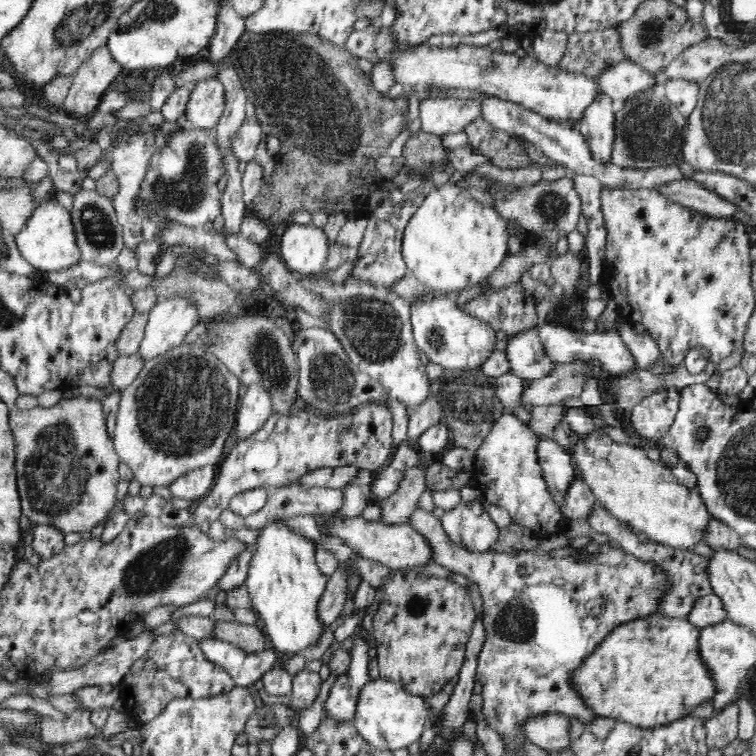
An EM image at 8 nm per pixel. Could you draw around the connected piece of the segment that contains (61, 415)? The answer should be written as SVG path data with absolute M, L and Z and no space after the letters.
M61 397L52 407L37 406L32 410L22 410L12 403L9 411L21 514L30 520L32 527L51 526L64 535L82 533L100 526L116 508L129 516L145 508L145 500L130 492L118 502L120 460L113 438L106 431L99 399Z

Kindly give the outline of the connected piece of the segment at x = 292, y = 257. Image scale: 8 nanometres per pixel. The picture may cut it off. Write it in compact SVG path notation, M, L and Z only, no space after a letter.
M288 223L281 241L280 254L290 271L301 277L321 277L324 274L331 247L323 228Z

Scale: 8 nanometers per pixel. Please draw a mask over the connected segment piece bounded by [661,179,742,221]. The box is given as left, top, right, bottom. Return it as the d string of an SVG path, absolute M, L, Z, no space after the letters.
M694 179L671 183L661 189L663 194L669 195L675 202L689 207L694 211L710 215L714 219L727 219L738 216L742 210L726 198L705 190Z

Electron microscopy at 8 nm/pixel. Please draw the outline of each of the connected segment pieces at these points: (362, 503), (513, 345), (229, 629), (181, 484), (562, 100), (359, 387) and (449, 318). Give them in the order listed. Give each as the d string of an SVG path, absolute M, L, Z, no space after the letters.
M362 468L358 476L343 489L344 506L337 511L341 520L352 520L361 516L362 510L371 501L371 470Z
M526 329L513 335L512 340L508 345L502 345L506 348L510 365L512 365L512 373L519 376L521 379L538 380L540 378L549 377L554 372L554 368L558 366L558 361L554 360L552 356L546 354L541 340L538 338L537 330Z
M216 621L216 637L237 644L244 652L256 654L268 647L266 634L260 624L239 624L238 622Z
M204 465L184 476L181 476L170 486L173 496L197 502L208 494L210 488L214 486L218 474L216 465Z
M447 43L442 47L429 44L406 50L396 58L396 83L406 90L428 86L466 88L477 90L504 102L512 102L547 118L549 121L569 122L577 127L585 112L604 96L600 79L582 73L568 72L544 66L534 55L518 57L505 52L490 50L487 46L475 47Z
M328 326L297 329L296 340L299 366L297 393L306 405L313 406L324 414L335 415L354 410L365 402L389 400L385 388L350 360L340 339Z
M457 296L421 299L411 308L411 321L414 338L430 362L439 364L443 369L472 370L481 368L486 360L501 347L496 340L496 331L479 318L466 315L457 305Z

